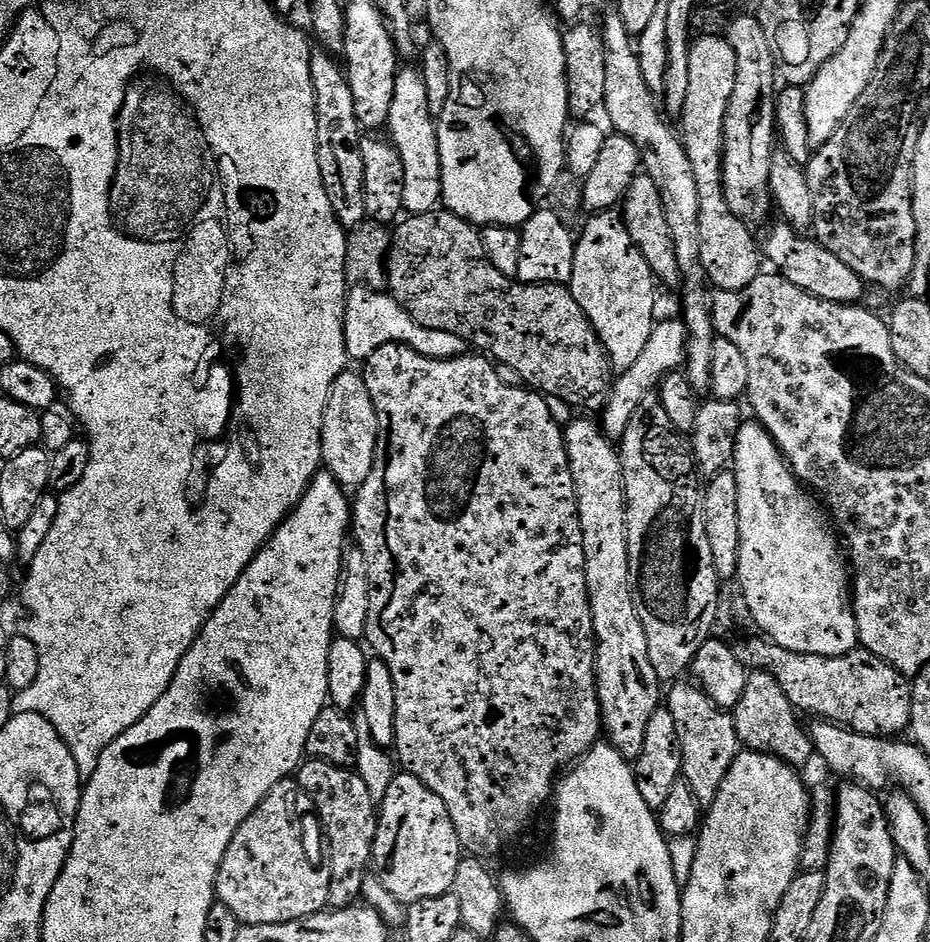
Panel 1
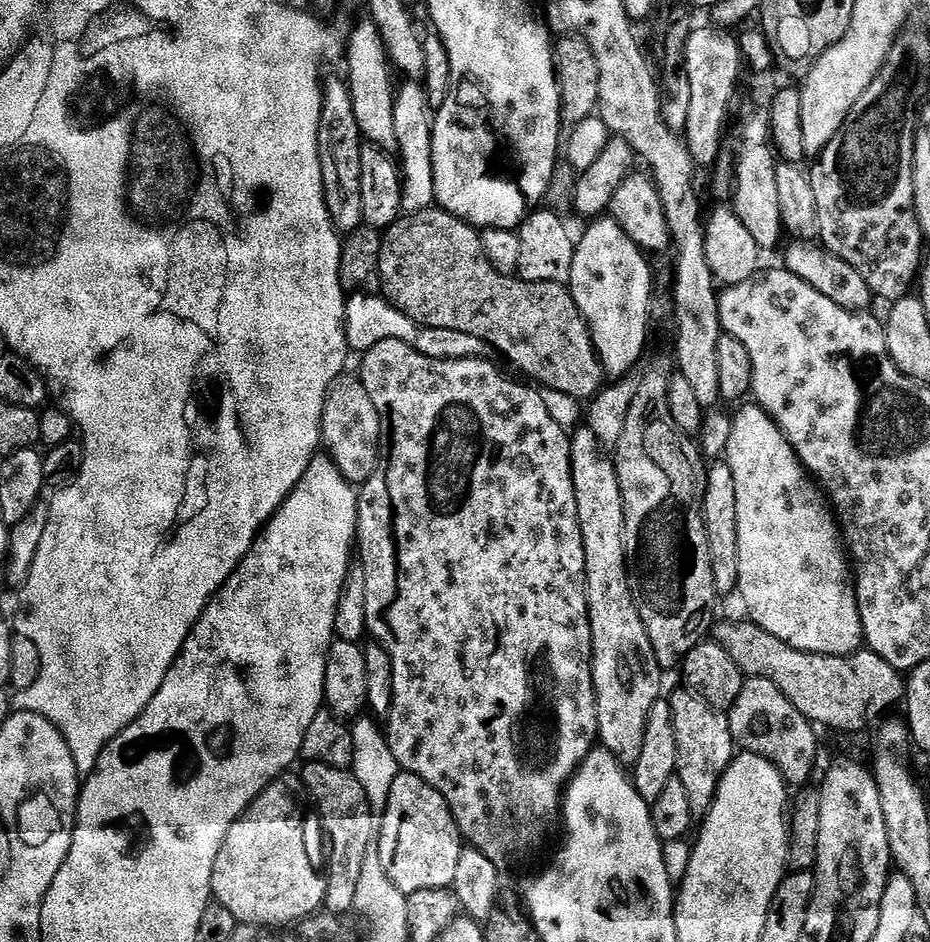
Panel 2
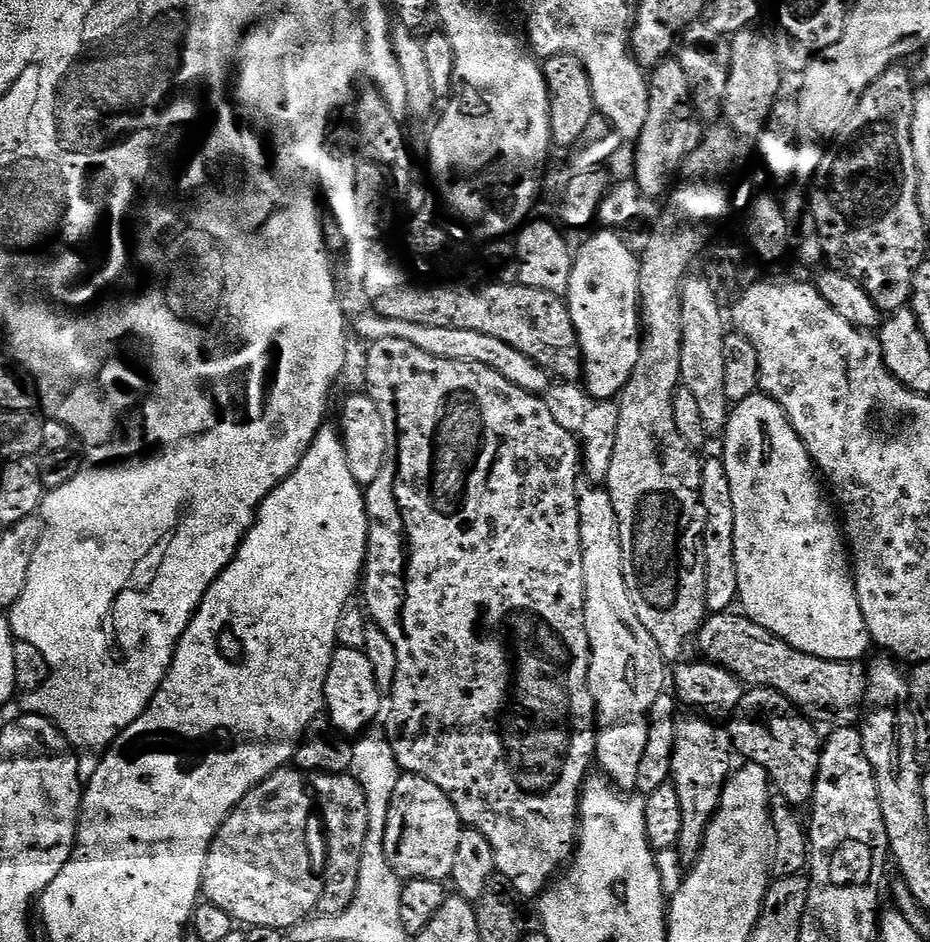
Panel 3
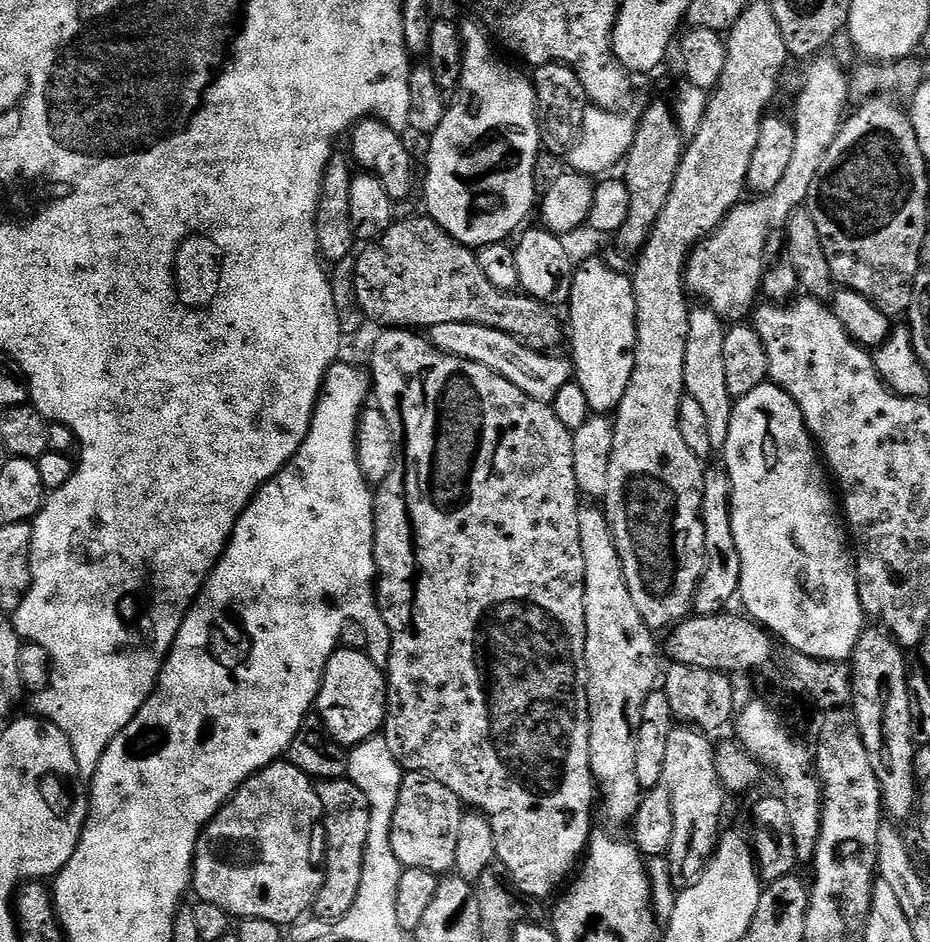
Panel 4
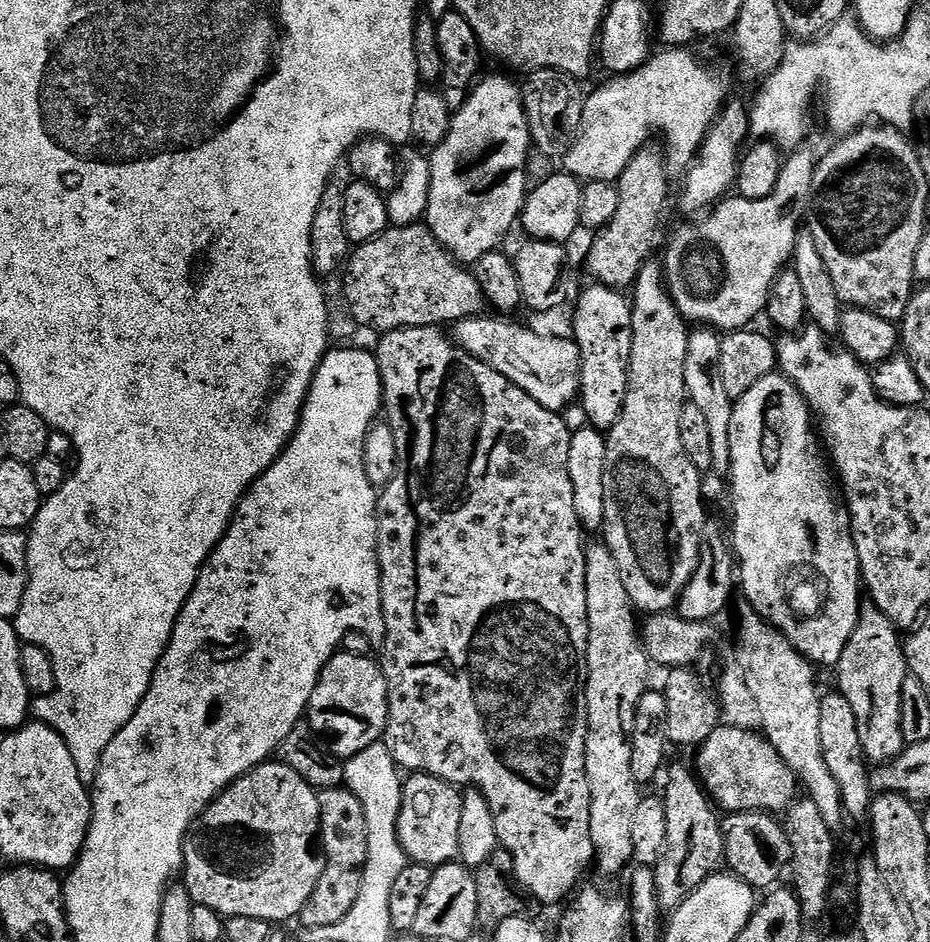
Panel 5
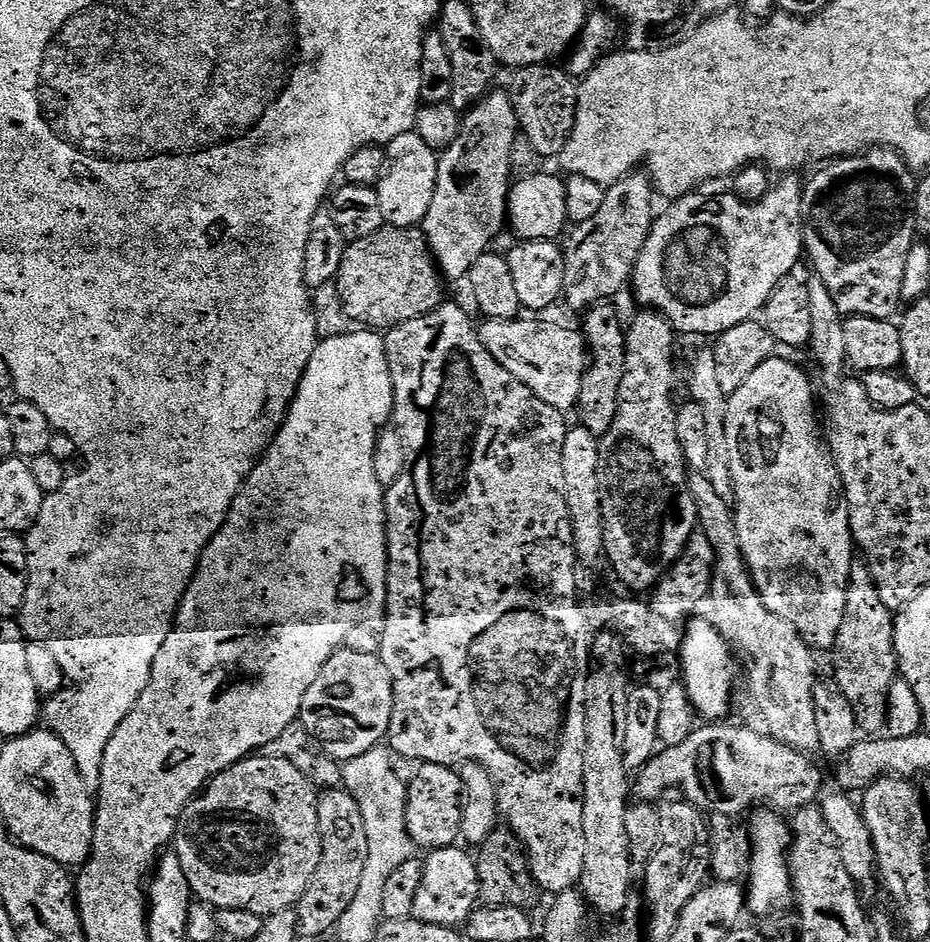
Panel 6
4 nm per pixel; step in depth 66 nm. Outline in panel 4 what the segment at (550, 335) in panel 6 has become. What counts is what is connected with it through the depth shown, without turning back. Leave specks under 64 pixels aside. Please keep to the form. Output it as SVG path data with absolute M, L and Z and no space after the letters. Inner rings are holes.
M441 322L440 325L427 329L426 335L429 342L438 350L451 356L466 358L470 362L478 362L482 366L502 374L502 378L514 382L514 386L518 386L518 390L530 394L530 398L541 400L543 404L552 404L558 392L569 384L574 376L571 359L564 357L563 360L560 356L552 356L556 354L549 354L547 351L531 347L524 341L516 340L510 334L506 334L502 330L494 330L490 326L478 326L474 322Z

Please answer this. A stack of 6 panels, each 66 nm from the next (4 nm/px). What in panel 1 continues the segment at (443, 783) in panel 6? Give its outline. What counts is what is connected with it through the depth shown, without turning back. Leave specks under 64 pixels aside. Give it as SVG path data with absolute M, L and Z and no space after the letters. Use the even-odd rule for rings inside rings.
M401 771L378 808L374 868L381 884L405 906L436 898L453 891L461 859L460 839L446 802L421 780Z

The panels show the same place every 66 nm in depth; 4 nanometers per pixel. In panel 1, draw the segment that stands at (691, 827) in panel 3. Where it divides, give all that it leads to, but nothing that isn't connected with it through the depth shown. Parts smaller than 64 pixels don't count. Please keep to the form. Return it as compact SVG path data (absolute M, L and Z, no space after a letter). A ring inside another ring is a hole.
M676 682L666 692L666 707L674 714L674 722L680 731L682 754L682 778L694 790L701 809L712 807L714 798L730 770L730 766L742 751L736 733L736 722L731 711L718 707L695 682Z

